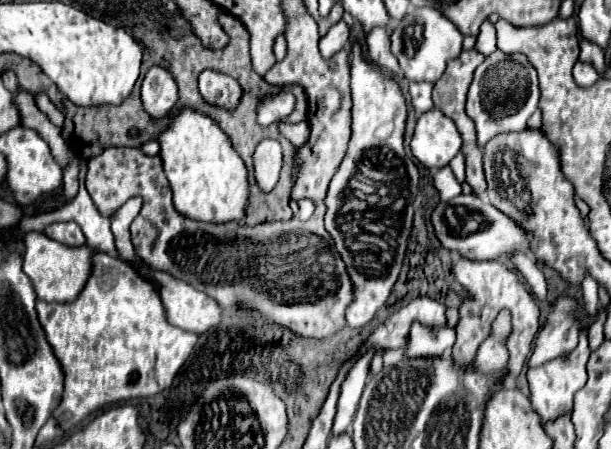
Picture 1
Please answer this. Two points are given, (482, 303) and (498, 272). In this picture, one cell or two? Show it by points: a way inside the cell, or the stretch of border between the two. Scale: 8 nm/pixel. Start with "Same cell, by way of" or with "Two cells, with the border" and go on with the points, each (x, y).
Same cell, by way of (494, 291)

